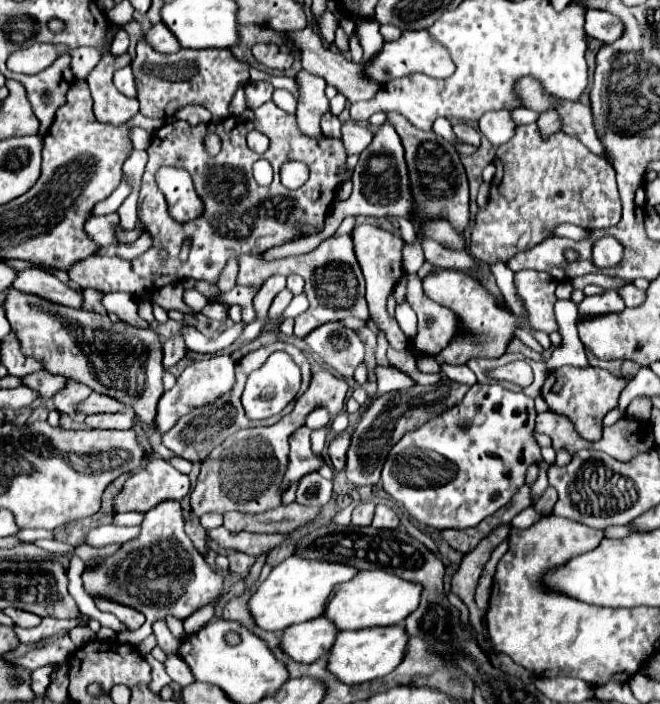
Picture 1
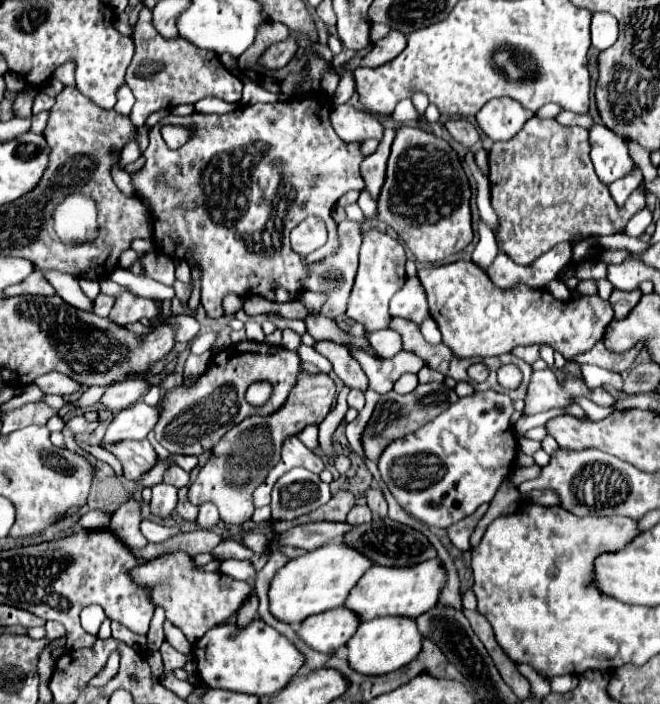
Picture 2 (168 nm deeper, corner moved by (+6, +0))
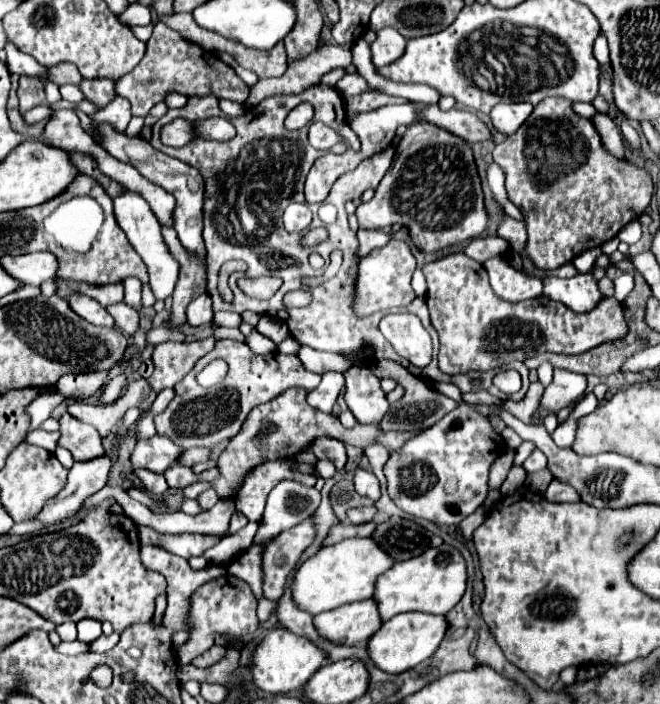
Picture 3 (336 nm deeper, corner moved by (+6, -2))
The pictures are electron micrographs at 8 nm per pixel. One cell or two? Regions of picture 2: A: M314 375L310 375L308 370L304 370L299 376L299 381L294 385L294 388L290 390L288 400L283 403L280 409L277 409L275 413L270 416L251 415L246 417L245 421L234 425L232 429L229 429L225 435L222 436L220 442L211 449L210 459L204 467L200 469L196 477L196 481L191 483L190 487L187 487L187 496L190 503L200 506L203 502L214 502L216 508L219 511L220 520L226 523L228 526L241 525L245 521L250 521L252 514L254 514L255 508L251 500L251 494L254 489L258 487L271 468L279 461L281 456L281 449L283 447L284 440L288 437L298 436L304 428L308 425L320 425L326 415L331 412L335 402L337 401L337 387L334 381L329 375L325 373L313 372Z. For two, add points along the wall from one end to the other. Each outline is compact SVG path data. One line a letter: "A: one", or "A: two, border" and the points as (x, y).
A: one

